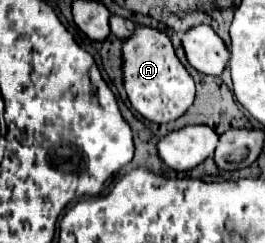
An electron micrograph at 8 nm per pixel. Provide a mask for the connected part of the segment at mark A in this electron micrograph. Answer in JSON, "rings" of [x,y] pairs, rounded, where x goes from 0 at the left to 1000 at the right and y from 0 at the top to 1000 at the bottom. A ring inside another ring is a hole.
{"rings":[[[509,103],[509,128],[457,169],[464,350],[494,432],[562,498],[638,506],[675,490],[736,407],[736,342],[660,226],[638,152],[592,111]]]}

